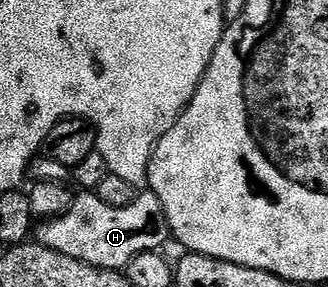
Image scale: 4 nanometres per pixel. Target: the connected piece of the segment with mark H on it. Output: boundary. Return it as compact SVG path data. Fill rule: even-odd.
M146 190L138 194L137 200L127 209L115 209L99 201L96 193L81 193L76 196L67 209L54 219L44 220L36 228L36 242L47 249L55 249L55 253L67 253L67 257L75 257L75 261L90 263L108 271L121 271L139 253L161 251L165 242L170 242L169 222L163 213L163 205L155 193Z

